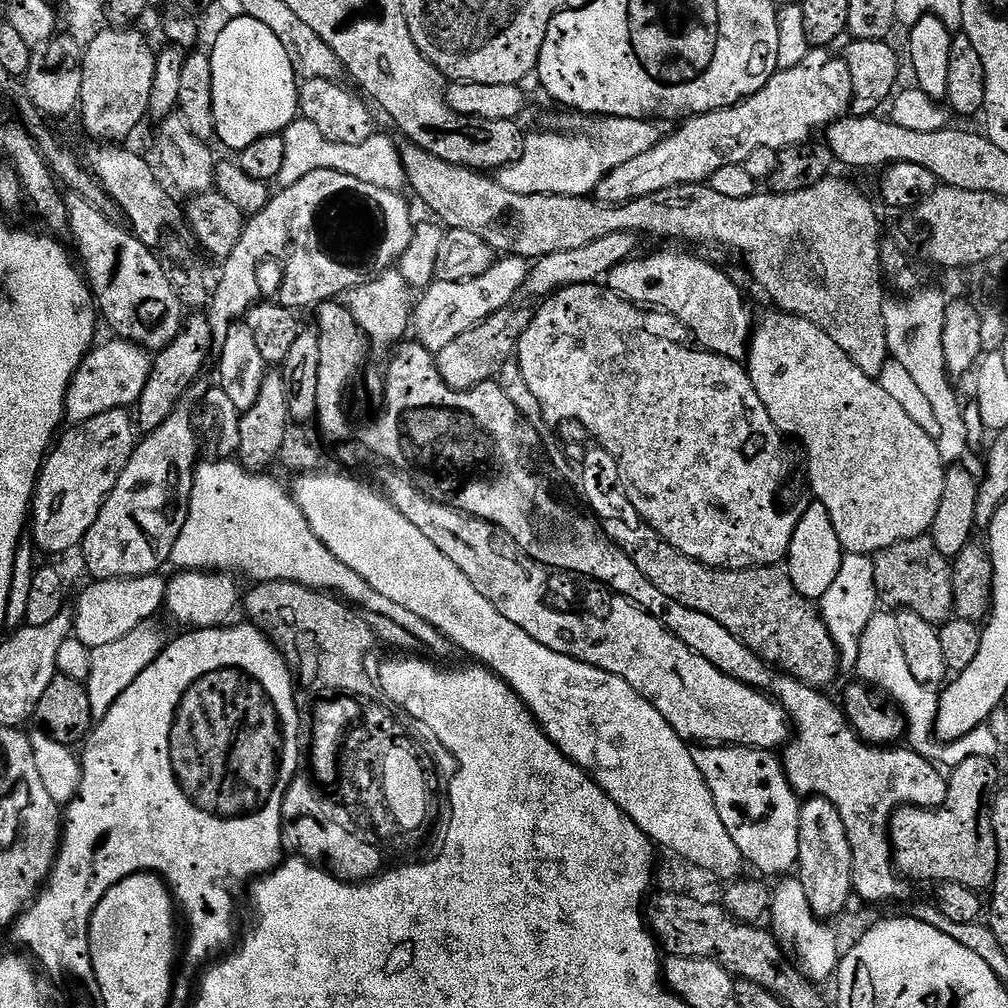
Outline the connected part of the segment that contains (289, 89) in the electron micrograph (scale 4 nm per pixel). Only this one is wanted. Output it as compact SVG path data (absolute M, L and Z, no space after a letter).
M237 16L227 23L217 34L216 45L210 48L214 74L214 136L226 147L233 148L233 153L239 154L263 136L283 133L284 129L292 125L300 110L300 89L296 71L290 62L290 54L286 54L286 46L278 42L277 36L270 29L262 26L262 22L258 22L253 16Z

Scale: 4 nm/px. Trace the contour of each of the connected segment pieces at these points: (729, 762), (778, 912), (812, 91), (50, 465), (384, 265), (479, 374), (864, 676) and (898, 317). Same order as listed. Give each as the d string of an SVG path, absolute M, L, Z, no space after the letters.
M700 746L693 751L692 757L702 770L702 778L706 778L706 786L710 786L710 794L714 794L714 804L718 806L718 814L730 830L730 838L738 850L742 850L745 861L757 868L759 875L780 876L797 867L796 859L798 850L798 822L800 821L801 797L795 790L784 773L784 765L776 760L771 751L762 748L742 748L739 746Z
M798 878L784 880L780 885L775 885L770 920L776 923L775 931L785 941L788 939L792 943L799 967L813 984L820 986L823 985L823 980L831 981L835 977L836 969L840 967L842 959L842 948L836 945L836 936L828 929L831 927L825 921L818 919L814 910L810 910L810 902L806 899L806 889L802 887L802 882Z
M813 48L790 70L778 70L754 94L745 100L739 100L729 108L719 108L701 116L689 116L679 125L680 128L673 136L665 135L646 154L638 154L630 162L618 166L618 170L610 170L602 182L598 182L594 196L601 204L625 204L631 200L642 198L646 194L658 194L658 190L673 188L679 184L703 184L711 181L714 170L722 170L722 166L744 164L754 150L763 148L782 149L795 144L807 144L813 139L816 131L827 129L834 119L834 113L828 109L828 100L824 97L824 84L820 79L824 76L824 67L828 64L829 49Z
M126 408L106 410L98 414L98 418L90 418L85 424L67 430L68 433L65 431L55 441L40 469L30 505L32 541L41 553L53 552L56 556L83 545L90 526L94 526L106 498L118 478L122 478L122 470L126 470L126 462L130 462L138 443L133 413Z
M314 170L314 174L306 174L302 182L294 182L294 186L289 188L280 188L277 193L258 215L245 223L242 238L238 238L238 246L234 246L234 250L230 250L230 254L222 261L221 268L224 269L220 272L220 281L217 284L215 282L211 303L206 308L213 345L224 345L233 323L247 317L252 305L257 303L256 267L263 260L277 260L284 271L279 304L293 310L312 310L343 297L372 277L389 271L397 262L403 261L406 248L412 241L414 219L400 192L382 190L382 186L370 186L367 182L358 182L358 178L350 178L334 170Z
M509 306L503 308L501 312L487 316L478 326L454 338L450 346L435 353L438 374L442 374L442 382L446 382L446 386L459 392L469 392L470 389L495 381L499 377L504 363L513 359L519 338L526 330L526 326L530 326L534 315L531 307L529 309L516 307Z
M878 610L874 618L870 618L870 626L866 626L866 634L862 634L862 646L858 649L855 675L868 687L875 688L877 692L887 696L899 708L906 725L907 747L922 758L951 770L966 762L966 758L999 757L1000 740L992 726L970 730L966 738L949 744L936 739L939 695L929 685L918 682L914 674L910 674L910 666L906 663L906 654L902 654L902 642L898 638L898 622L891 611Z
M928 288L925 292L914 293L909 300L898 301L893 308L892 305L885 307L884 317L889 357L904 367L905 374L916 383L917 390L924 395L924 400L936 419L934 439L938 446L938 454L944 465L956 466L970 451L967 446L966 426L963 424L962 400L956 397L956 392L952 389L954 380L948 373L942 346L943 326L949 301L949 297L944 297L938 289Z

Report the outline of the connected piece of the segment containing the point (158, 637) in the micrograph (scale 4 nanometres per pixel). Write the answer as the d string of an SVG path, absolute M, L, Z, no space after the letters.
M155 623L140 624L126 638L118 638L118 642L109 642L106 646L98 646L92 649L90 658L90 674L86 681L88 697L90 698L90 710L93 721L99 722L103 716L122 698L122 694L130 686L134 686L134 678L150 666L160 656L164 648L166 637L155 628Z

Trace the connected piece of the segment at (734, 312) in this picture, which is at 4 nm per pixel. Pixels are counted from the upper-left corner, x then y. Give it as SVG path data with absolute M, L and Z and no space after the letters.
M656 252L653 256L644 256L624 260L614 270L610 270L606 277L606 286L612 292L616 292L624 300L631 300L637 306L649 304L652 308L665 308L668 312L673 312L686 327L692 331L692 336L697 345L703 351L717 352L720 356L725 356L737 362L743 361L748 355L748 345L750 343L750 333L754 328L754 316L748 313L748 308L744 305L744 296L740 293L740 288L723 272L720 268L715 268L712 264L707 264L704 260L699 260L696 256L679 256L676 252Z

